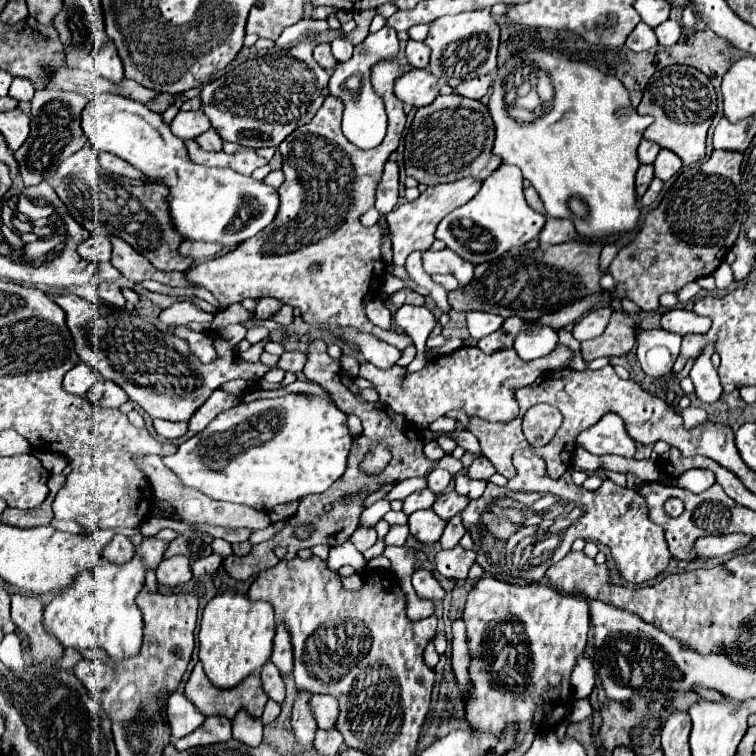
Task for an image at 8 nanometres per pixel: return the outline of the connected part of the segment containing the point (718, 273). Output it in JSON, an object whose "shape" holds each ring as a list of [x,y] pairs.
{"shape":[[[721,262],[717,270],[715,270],[712,275],[714,276],[715,284],[718,289],[727,288],[734,280],[730,265],[726,262]]]}

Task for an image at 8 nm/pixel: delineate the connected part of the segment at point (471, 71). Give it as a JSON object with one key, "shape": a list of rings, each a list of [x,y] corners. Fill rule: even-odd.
{"shape":[[[489,8],[461,12],[455,16],[441,16],[431,22],[425,44],[431,48],[431,62],[427,70],[455,88],[467,78],[485,76],[497,68],[499,24],[491,18]]]}

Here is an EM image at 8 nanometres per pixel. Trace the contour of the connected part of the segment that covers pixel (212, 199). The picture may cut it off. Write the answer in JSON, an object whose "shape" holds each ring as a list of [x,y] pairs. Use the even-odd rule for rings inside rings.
{"shape":[[[103,94],[103,96],[91,98],[83,110],[83,130],[91,146],[97,151],[117,154],[119,158],[139,168],[151,180],[161,180],[161,184],[169,186],[171,218],[175,222],[177,232],[187,240],[205,240],[205,242],[219,242],[223,246],[235,246],[265,230],[277,216],[279,194],[275,188],[229,168],[207,168],[191,162],[183,140],[173,136],[171,128],[163,124],[161,114],[151,112],[141,102],[123,98],[119,94]]]}

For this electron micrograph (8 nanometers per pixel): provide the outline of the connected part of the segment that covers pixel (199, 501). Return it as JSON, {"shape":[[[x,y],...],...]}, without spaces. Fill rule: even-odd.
{"shape":[[[143,456],[137,458],[139,468],[145,472],[145,476],[151,482],[155,500],[161,502],[169,502],[183,520],[187,522],[203,522],[203,524],[215,524],[215,526],[225,526],[225,528],[249,528],[249,530],[259,530],[259,528],[267,528],[272,522],[267,516],[267,512],[261,510],[253,510],[249,506],[241,506],[241,504],[233,504],[233,502],[219,502],[219,500],[211,500],[209,496],[205,496],[203,492],[197,492],[195,488],[189,488],[185,484],[181,484],[181,480],[177,480],[177,476],[161,462],[159,456]]]}

